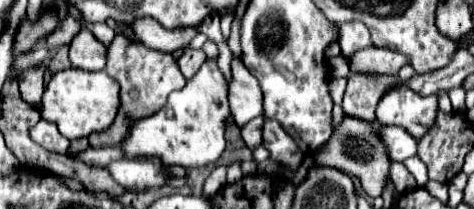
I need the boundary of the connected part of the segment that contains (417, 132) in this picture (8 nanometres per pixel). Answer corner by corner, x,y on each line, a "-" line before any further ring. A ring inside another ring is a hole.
393,90
393,94
385,94
381,98
381,106
377,106
379,124
393,124
405,128
413,138
421,138
429,126
433,126
433,114
437,114
437,96
419,96
413,90

